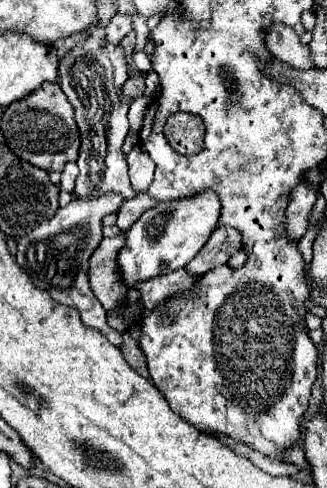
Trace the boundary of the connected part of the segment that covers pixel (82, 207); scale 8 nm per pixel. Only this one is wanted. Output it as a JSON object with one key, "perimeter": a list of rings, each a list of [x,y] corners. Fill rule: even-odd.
{"perimeter":[[[103,192],[93,198],[73,198],[65,208],[59,208],[51,220],[39,224],[33,232],[23,236],[17,242],[17,264],[31,276],[33,284],[41,290],[47,290],[51,298],[59,304],[75,308],[81,314],[81,320],[87,326],[101,330],[109,342],[121,348],[123,338],[119,332],[113,332],[105,322],[105,308],[93,296],[89,286],[89,258],[103,238],[103,216],[113,214],[121,208],[125,198],[115,192]]]}

